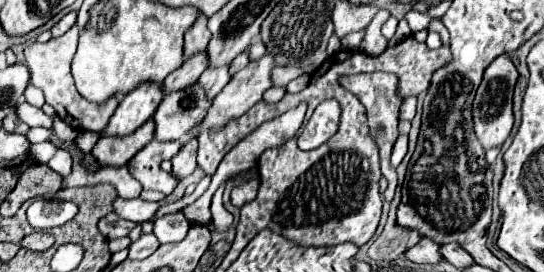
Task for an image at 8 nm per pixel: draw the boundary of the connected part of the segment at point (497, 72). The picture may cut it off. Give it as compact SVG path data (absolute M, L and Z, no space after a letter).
M499 56L495 58L489 68L485 70L485 76L483 76L483 82L481 86L477 88L477 94L475 94L475 102L473 102L473 122L475 122L475 134L479 138L479 142L483 144L483 148L493 148L493 146L501 146L511 128L513 128L513 88L515 88L515 82L519 78L519 72L515 68L515 64L511 62L509 56Z

